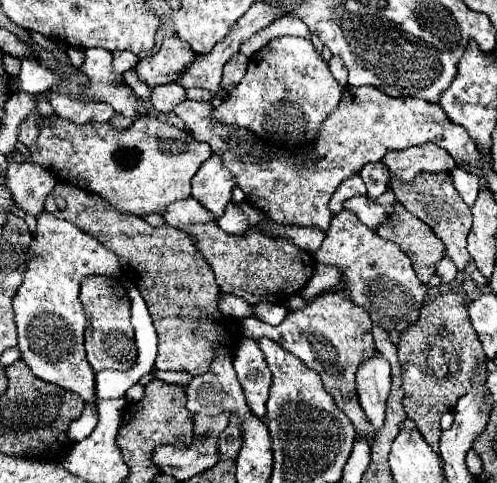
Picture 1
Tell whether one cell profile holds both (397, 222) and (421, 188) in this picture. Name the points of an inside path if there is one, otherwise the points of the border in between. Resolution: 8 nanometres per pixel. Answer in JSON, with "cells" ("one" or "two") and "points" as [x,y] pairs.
{"cells":"two","points":[[396,202],[401,203],[410,213],[416,215],[420,221],[423,221],[428,227],[432,228],[433,234],[444,242],[445,256]]}

